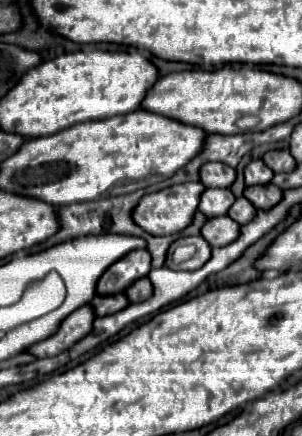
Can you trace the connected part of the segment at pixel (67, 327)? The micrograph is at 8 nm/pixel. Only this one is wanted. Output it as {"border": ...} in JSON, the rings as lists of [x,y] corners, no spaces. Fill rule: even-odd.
{"border":[[[89,304],[81,306],[79,310],[75,310],[61,322],[61,326],[57,328],[55,334],[33,344],[31,348],[27,348],[27,352],[33,354],[35,358],[49,358],[49,356],[57,356],[57,354],[69,350],[73,346],[73,342],[77,342],[85,334],[89,334],[89,328],[93,326],[93,318],[95,318],[93,308]]]}

